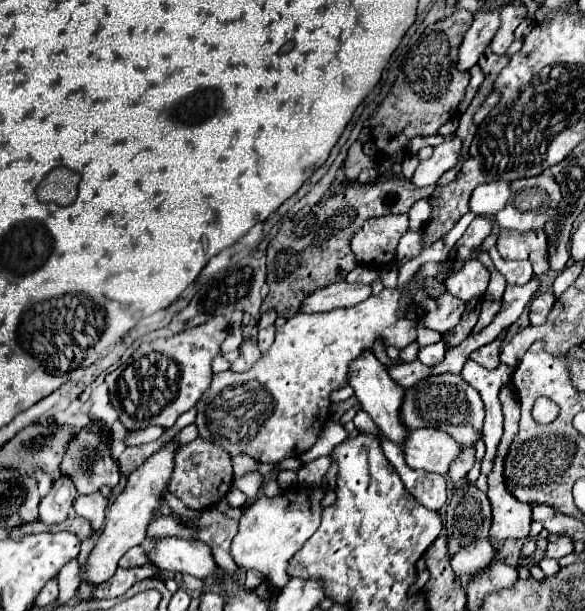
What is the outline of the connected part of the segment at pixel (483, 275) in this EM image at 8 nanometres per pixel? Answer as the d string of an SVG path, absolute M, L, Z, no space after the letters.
M477 259L467 261L465 269L449 277L445 283L447 291L453 293L455 297L461 297L461 301L465 303L475 297L483 299L487 285L489 285L489 271Z

